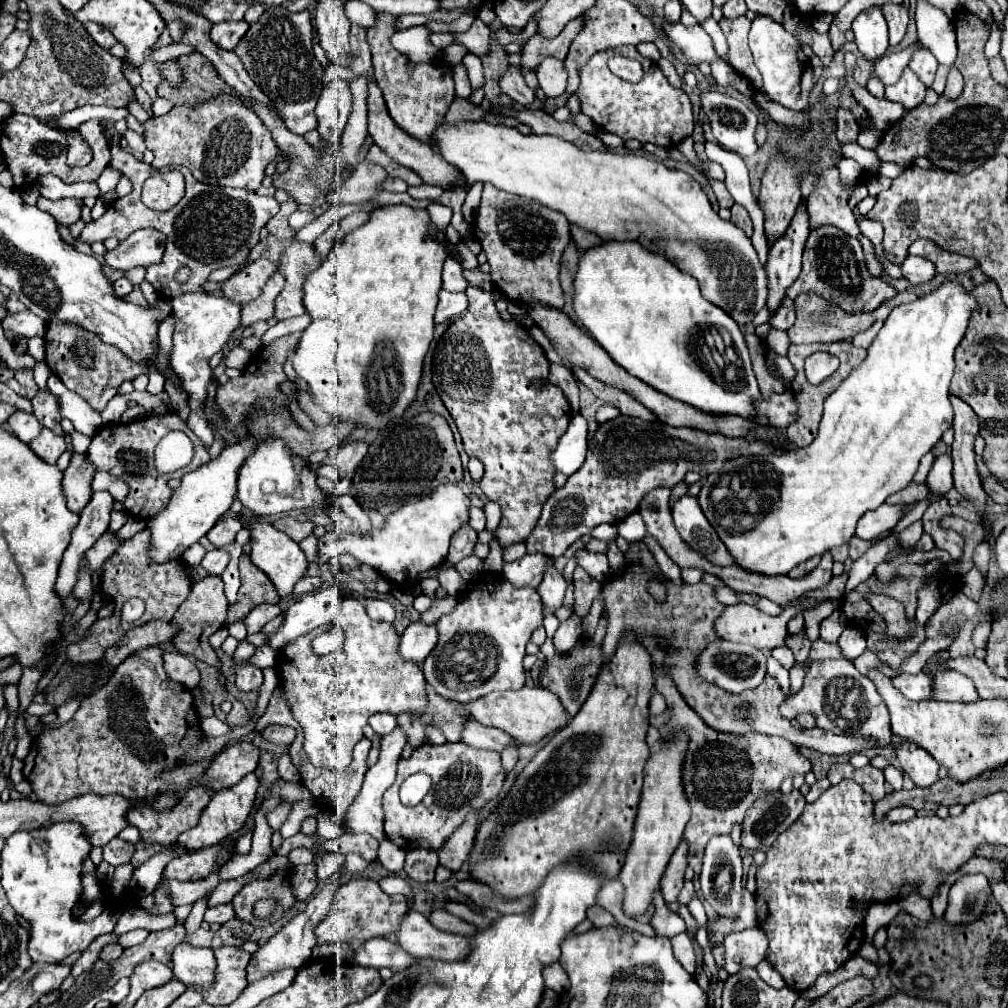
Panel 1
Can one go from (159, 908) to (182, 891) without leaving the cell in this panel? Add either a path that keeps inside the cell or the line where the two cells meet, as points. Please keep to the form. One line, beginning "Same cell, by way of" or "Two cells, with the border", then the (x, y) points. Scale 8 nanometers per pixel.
Two cells, with the border (158, 887), (160, 889), (163, 889), (168, 894), (168, 897), (171, 899), (172, 905), (174, 907)

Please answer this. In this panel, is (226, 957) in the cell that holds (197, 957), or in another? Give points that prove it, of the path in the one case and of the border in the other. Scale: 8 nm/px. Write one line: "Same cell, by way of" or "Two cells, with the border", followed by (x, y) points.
Two cells, with the border (188, 987), (196, 986), (200, 987), (200, 989), (205, 989), (208, 991), (212, 989), (215, 983), (217, 965), (217, 959), (215, 958), (214, 950)

